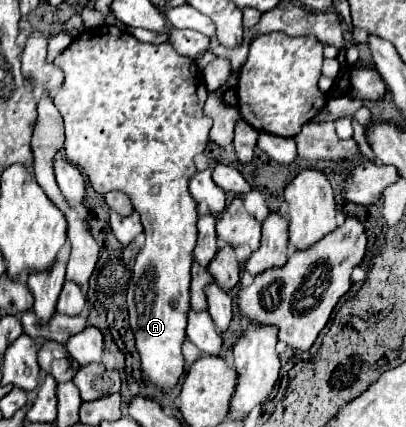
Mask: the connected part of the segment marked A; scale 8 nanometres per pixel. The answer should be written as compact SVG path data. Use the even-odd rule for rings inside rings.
M101 26L101 28L95 28L95 30L93 28L83 30L83 34L79 34L65 48L65 52L55 58L55 64L65 74L63 86L55 94L55 106L57 106L57 110L61 112L61 116L65 120L65 144L63 144L63 148L65 148L67 158L77 168L81 168L83 174L87 174L87 180L89 180L91 188L97 194L105 194L105 192L111 192L111 190L125 192L131 198L133 210L141 216L141 224L143 224L143 230L145 230L145 246L141 248L141 252L135 258L133 278L131 278L129 290L127 290L127 310L129 310L131 328L135 332L135 344L137 344L137 350L139 350L139 356L141 356L141 368L143 368L145 378L149 382L153 382L155 386L159 386L163 390L169 390L169 388L173 388L177 384L179 376L183 374L183 362L185 362L185 358L181 354L181 344L183 344L185 326L187 326L185 316L187 316L187 310L189 310L189 278L191 278L193 248L197 244L197 226L195 226L197 224L197 202L189 194L187 184L189 184L189 178L195 174L195 162L193 160L195 160L197 154L201 154L205 150L207 140L209 140L209 130L211 130L211 124L213 124L213 120L203 114L203 104L207 100L207 88L205 88L203 72L199 70L199 66L197 66L195 60L177 54L169 42L159 44L159 46L155 46L155 44L143 44L135 36L131 36L129 32L119 30L117 26Z

